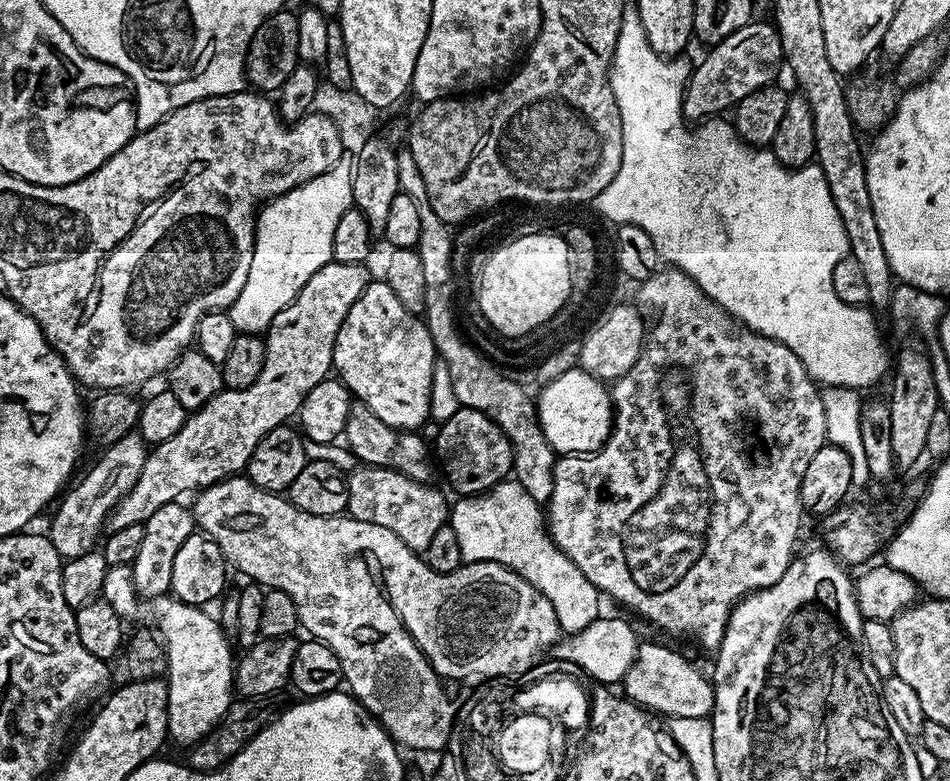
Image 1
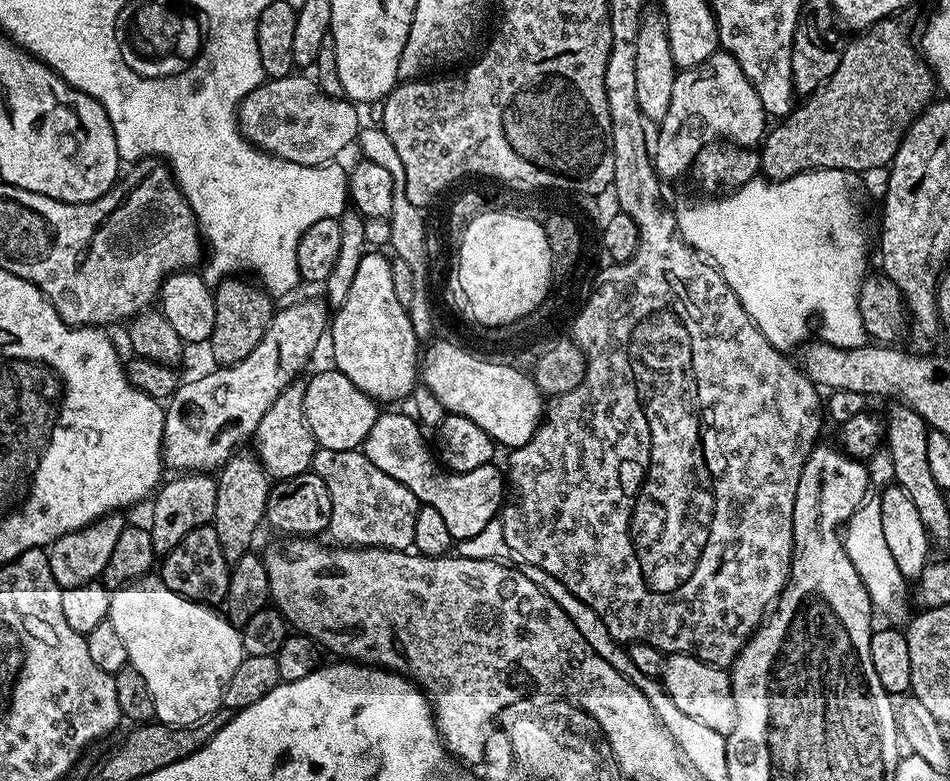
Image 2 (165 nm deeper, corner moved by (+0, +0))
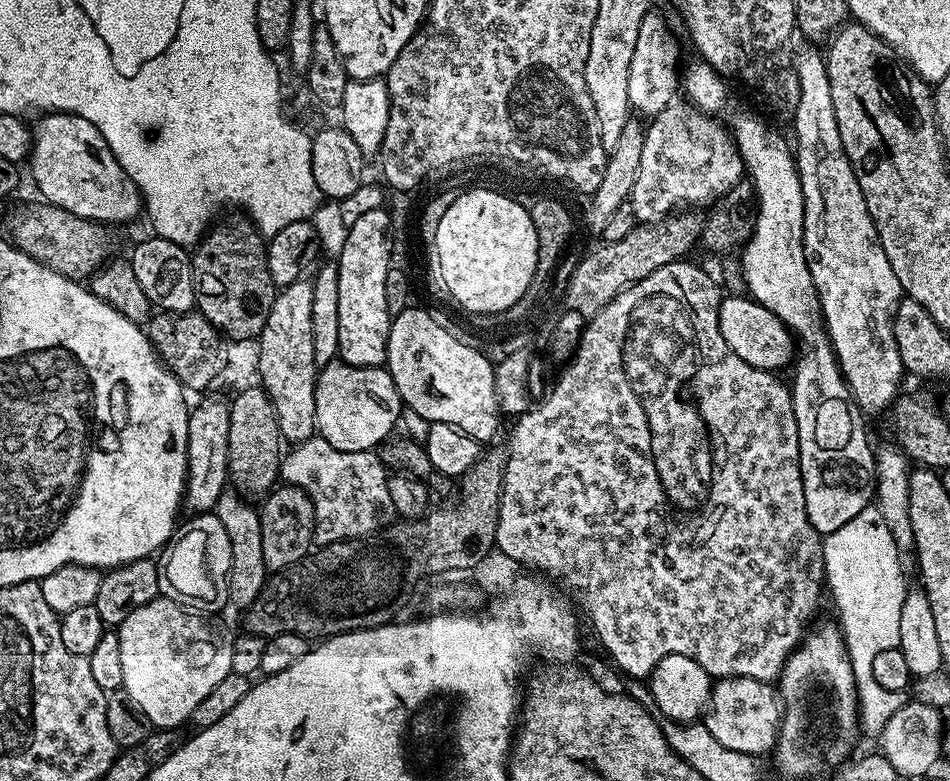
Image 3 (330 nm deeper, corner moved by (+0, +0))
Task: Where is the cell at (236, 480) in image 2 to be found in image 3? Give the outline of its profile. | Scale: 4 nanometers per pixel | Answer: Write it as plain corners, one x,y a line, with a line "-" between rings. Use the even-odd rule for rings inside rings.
259,386
236,392
231,397
228,409
230,410
228,479
231,487
249,497
267,494
280,480
282,459
282,447
280,448
282,437
278,430
278,418
274,414
274,406
270,402
268,393

